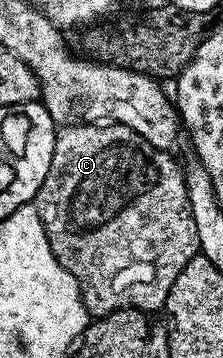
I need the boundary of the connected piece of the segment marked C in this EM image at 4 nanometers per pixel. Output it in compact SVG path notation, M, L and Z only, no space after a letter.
M107 122L103 124L70 124L61 127L56 133L54 154L50 158L50 170L46 170L46 178L39 190L36 191L34 203L54 258L58 258L60 265L78 282L82 302L93 317L99 318L123 308L136 308L145 314L153 314L152 312L158 311L159 308L161 311L167 305L170 286L174 286L174 278L178 278L178 274L182 274L186 262L190 262L190 258L194 258L198 254L200 243L196 237L194 214L190 210L188 201L188 187L184 181L182 168L172 161L172 154L171 151L157 146L149 137L130 130L130 126L121 124Z

